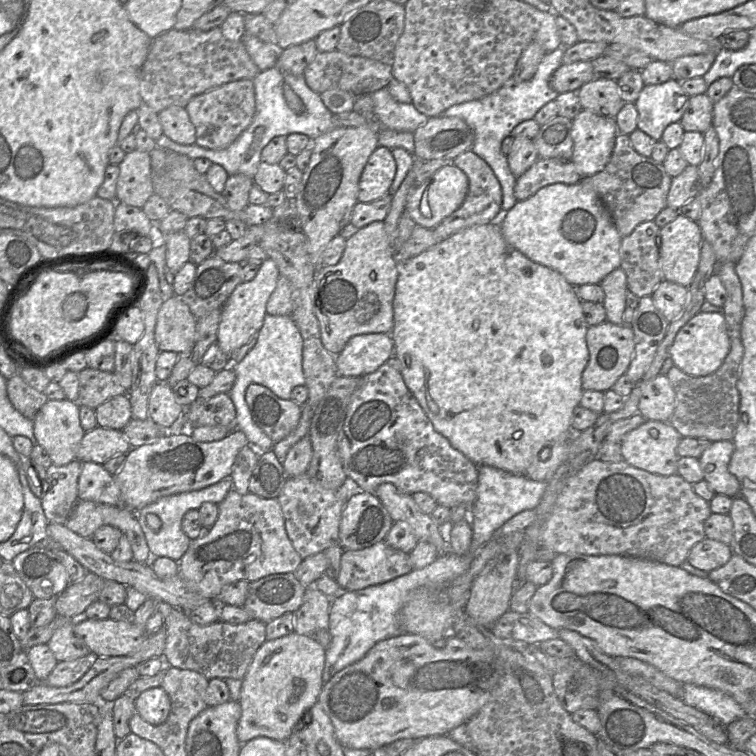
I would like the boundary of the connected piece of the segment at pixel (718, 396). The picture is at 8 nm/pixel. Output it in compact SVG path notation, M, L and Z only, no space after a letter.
M740 336L730 337L730 350L722 365L712 374L691 376L675 365L666 375L675 394L676 407L669 423L683 436L711 442L732 441L739 421L740 394L737 382L744 355Z

